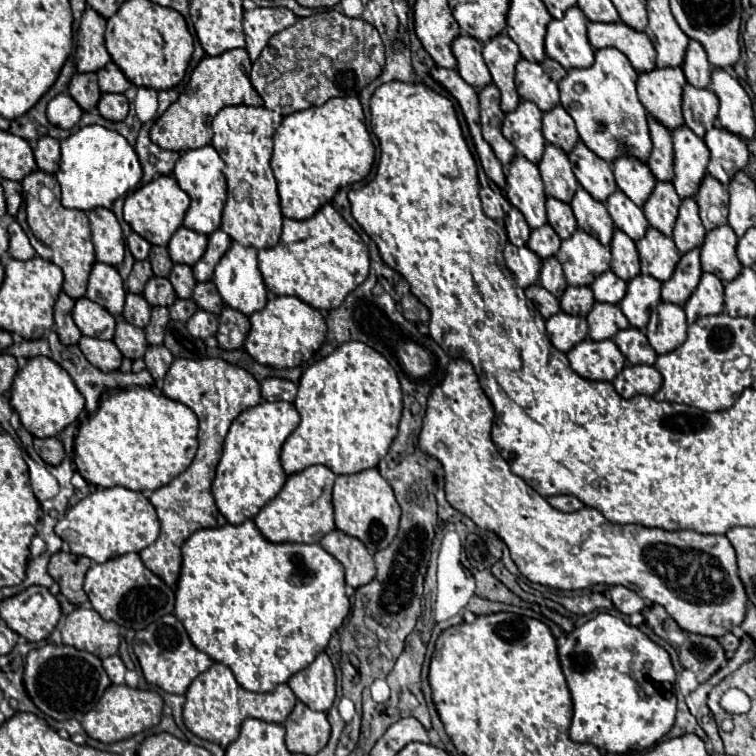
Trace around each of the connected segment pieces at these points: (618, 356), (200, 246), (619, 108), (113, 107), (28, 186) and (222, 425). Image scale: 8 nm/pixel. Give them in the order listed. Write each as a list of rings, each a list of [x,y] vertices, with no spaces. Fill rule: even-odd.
[[[584,339],[566,355],[570,359],[570,367],[590,381],[612,381],[626,365],[624,355],[612,339]]]
[[[180,227],[170,243],[168,243],[168,251],[174,263],[186,263],[186,265],[194,265],[206,251],[208,245],[208,237],[196,231],[190,231],[186,227]]]
[[[598,49],[596,51],[596,61],[592,67],[588,69],[570,69],[568,75],[558,83],[558,89],[560,89],[560,103],[562,107],[566,109],[566,113],[574,119],[576,123],[576,129],[580,133],[580,139],[582,143],[594,151],[600,159],[608,161],[608,163],[614,163],[618,157],[622,155],[630,155],[642,163],[646,163],[646,155],[650,155],[650,131],[648,131],[648,113],[644,109],[644,105],[640,103],[638,99],[638,93],[636,93],[636,79],[638,79],[638,73],[634,71],[634,67],[630,65],[628,57],[624,53],[620,53],[618,49]],[[576,85],[584,85],[584,91],[578,93],[574,91]],[[630,121],[634,127],[624,127],[624,123]]]
[[[102,93],[98,101],[98,111],[104,119],[124,121],[128,115],[128,99],[122,93]]]
[[[34,171],[22,179],[24,189],[24,205],[26,205],[26,235],[36,249],[36,253],[56,263],[64,271],[64,293],[72,299],[80,299],[86,293],[88,277],[92,271],[92,265],[96,261],[94,257],[94,245],[90,239],[90,221],[84,211],[78,209],[66,209],[60,201],[60,185],[54,175],[44,171]]]
[[[176,359],[166,373],[162,393],[174,401],[188,405],[200,421],[200,447],[192,465],[184,473],[174,477],[168,485],[156,489],[150,495],[150,501],[156,507],[162,527],[158,539],[140,551],[144,565],[174,589],[182,567],[182,543],[198,529],[216,527],[218,509],[214,505],[210,485],[216,475],[216,465],[220,461],[222,445],[232,425],[232,419],[236,419],[244,409],[258,405],[262,397],[260,383],[254,379],[254,375],[238,365],[226,363],[224,359]]]

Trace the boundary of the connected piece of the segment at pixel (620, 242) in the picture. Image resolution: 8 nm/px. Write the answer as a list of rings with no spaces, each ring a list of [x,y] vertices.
[[[620,229],[614,231],[612,239],[612,271],[624,281],[630,281],[640,273],[636,243]]]

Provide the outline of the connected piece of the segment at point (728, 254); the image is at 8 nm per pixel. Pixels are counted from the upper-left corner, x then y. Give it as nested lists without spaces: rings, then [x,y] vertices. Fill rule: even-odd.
[[[716,227],[706,233],[706,241],[702,245],[702,271],[718,275],[722,283],[736,279],[742,271],[742,263],[736,257],[736,233],[728,227]]]

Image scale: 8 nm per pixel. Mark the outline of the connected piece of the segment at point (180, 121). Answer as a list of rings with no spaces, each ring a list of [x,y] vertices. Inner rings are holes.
[[[230,49],[222,55],[206,55],[190,75],[188,85],[180,97],[154,121],[150,139],[162,149],[188,151],[212,143],[212,119],[226,105],[262,105],[260,95],[254,91],[246,71],[252,69],[252,61],[244,49]]]

